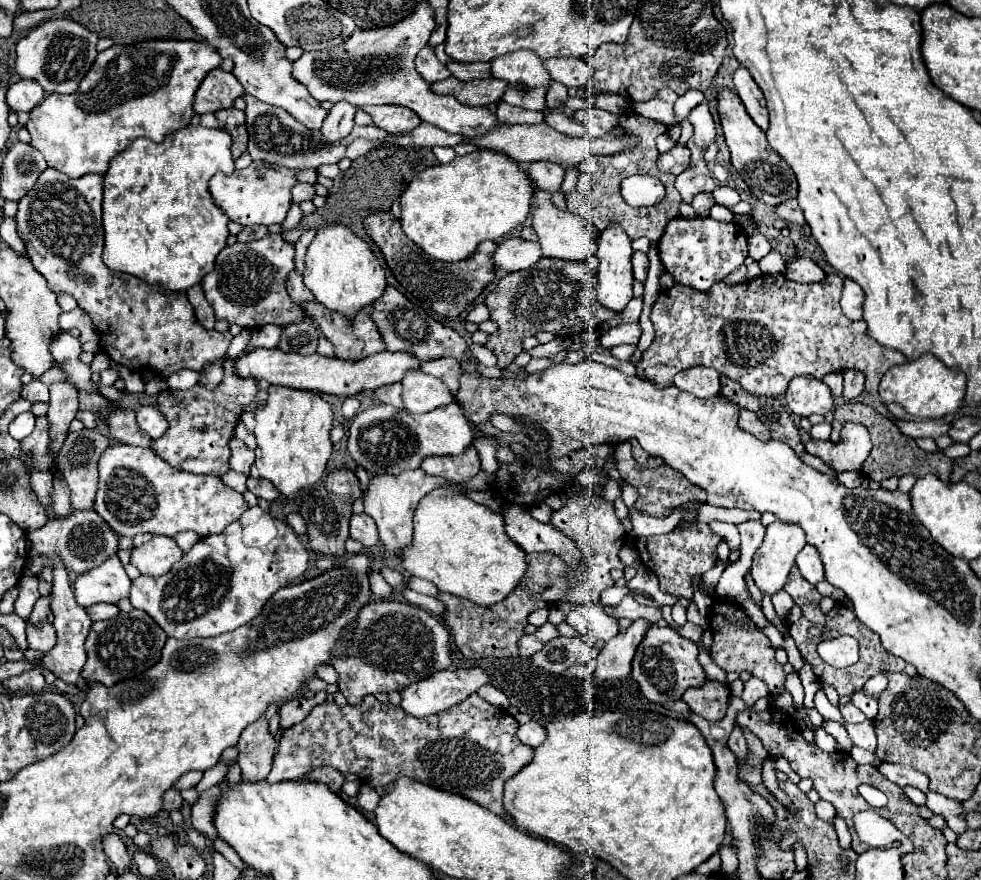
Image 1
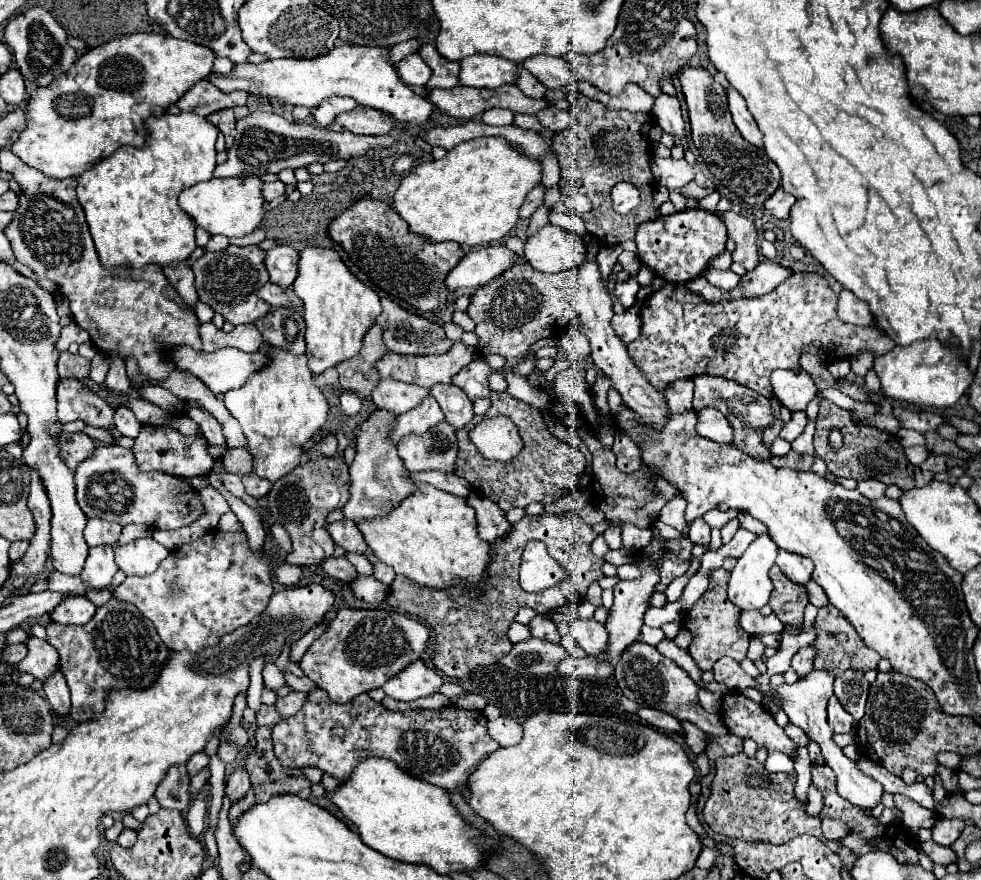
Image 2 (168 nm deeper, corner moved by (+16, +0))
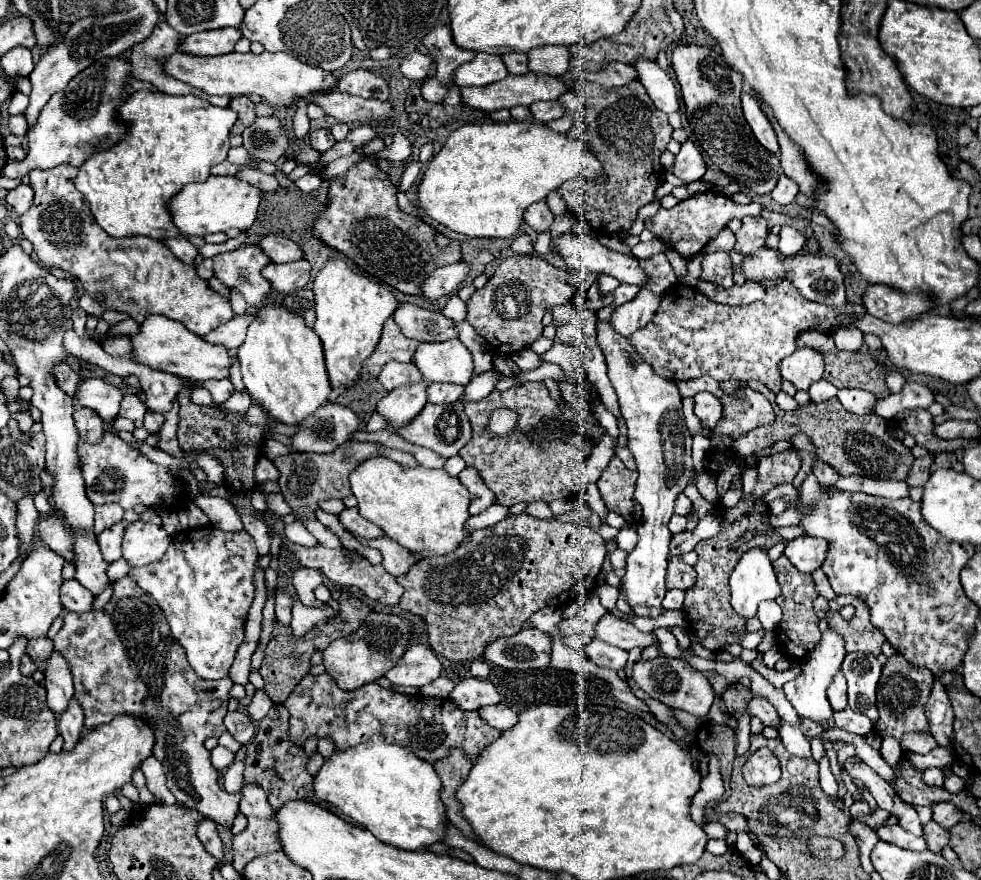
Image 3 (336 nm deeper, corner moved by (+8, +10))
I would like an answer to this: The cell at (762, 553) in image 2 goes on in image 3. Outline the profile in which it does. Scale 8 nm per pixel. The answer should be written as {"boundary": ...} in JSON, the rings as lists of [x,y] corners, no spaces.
{"boundary":[[[754,546],[742,554],[730,576],[730,592],[734,610],[744,618],[756,616],[756,608],[762,600],[780,596],[780,584],[768,558],[768,548]]]}

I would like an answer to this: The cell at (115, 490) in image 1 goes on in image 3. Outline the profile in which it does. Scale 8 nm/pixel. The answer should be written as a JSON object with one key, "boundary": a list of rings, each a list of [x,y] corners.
{"boundary":[[[106,430],[104,438],[98,444],[86,444],[80,440],[78,452],[84,470],[86,494],[94,506],[116,502],[124,510],[134,510],[134,506],[138,504],[148,508],[172,508],[176,506],[176,502],[186,500],[186,486],[180,478],[172,476],[164,466],[150,462],[138,450],[120,440],[112,430]]]}

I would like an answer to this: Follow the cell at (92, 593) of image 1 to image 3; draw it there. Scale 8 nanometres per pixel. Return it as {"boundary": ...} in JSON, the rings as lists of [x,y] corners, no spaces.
{"boundary":[[[114,524],[112,528],[98,534],[98,544],[102,544],[102,556],[106,562],[122,558],[122,536],[124,536],[122,524]]]}

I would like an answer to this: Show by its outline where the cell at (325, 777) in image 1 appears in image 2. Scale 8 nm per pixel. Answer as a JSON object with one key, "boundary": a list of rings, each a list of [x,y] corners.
{"boundary":[[[256,728],[254,750],[246,756],[244,768],[250,776],[256,802],[262,804],[276,794],[296,794],[304,800],[310,798],[310,780],[298,768],[284,768],[272,750],[272,728]]]}

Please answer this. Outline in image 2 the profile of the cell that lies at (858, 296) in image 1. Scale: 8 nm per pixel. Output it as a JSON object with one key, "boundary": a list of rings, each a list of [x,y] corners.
{"boundary":[[[842,290],[838,294],[838,316],[844,318],[844,322],[856,324],[856,326],[876,326],[876,320],[868,308],[868,304],[860,298],[856,298],[852,292]]]}

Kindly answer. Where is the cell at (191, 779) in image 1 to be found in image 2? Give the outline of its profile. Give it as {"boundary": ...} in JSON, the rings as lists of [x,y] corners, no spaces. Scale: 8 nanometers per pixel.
{"boundary":[[[196,752],[196,754],[186,762],[186,764],[188,764],[188,772],[190,772],[190,776],[198,774],[208,762],[210,762],[210,758],[208,758],[204,752]]]}

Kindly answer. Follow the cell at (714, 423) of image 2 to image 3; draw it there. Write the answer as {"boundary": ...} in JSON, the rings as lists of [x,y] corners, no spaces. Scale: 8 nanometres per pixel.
{"boundary":[[[700,392],[694,396],[694,414],[700,418],[702,428],[706,428],[712,434],[718,422],[724,418],[724,408],[714,394]]]}

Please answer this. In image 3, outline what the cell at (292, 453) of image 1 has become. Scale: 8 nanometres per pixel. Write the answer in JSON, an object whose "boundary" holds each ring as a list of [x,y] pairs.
{"boundary":[[[280,302],[262,306],[258,310],[258,314],[260,314],[260,318],[248,326],[248,336],[236,354],[236,358],[240,360],[242,382],[246,386],[246,392],[272,420],[276,420],[280,424],[302,422],[304,418],[312,416],[320,406],[330,402],[332,386],[330,386],[330,380],[326,374],[322,342],[316,336],[316,332],[304,324],[304,320],[300,316],[284,310],[284,306]]]}

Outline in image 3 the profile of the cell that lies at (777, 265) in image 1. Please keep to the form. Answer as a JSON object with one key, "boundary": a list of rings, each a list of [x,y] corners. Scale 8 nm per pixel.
{"boundary":[[[748,216],[742,220],[742,228],[736,234],[736,246],[734,250],[740,254],[754,254],[756,250],[764,248],[768,238],[766,220],[762,216]]]}

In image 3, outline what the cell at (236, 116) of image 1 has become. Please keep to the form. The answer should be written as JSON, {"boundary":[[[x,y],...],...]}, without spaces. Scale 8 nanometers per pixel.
{"boundary":[[[236,96],[236,98],[232,98],[232,102],[230,102],[228,108],[238,114],[238,120],[236,120],[234,128],[232,128],[234,134],[242,134],[242,130],[244,130],[246,126],[250,126],[250,122],[256,118],[256,114],[254,114],[254,104],[252,104],[246,96]]]}

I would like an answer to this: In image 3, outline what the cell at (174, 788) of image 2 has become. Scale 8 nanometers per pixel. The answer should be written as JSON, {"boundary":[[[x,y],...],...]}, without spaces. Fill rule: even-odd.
{"boundary":[[[128,576],[114,582],[114,594],[110,602],[102,610],[92,610],[84,614],[64,614],[64,626],[54,636],[54,648],[68,658],[68,664],[72,666],[74,676],[74,696],[84,708],[84,726],[94,728],[98,724],[110,722],[116,714],[138,714],[144,716],[146,722],[156,732],[156,746],[154,756],[156,760],[170,764],[170,774],[166,774],[166,786],[176,796],[176,800],[188,808],[194,808],[202,812],[204,816],[210,816],[214,822],[232,826],[232,820],[238,814],[238,802],[240,792],[228,794],[220,790],[218,786],[218,770],[210,764],[210,752],[204,748],[204,740],[208,736],[220,736],[226,732],[224,716],[226,706],[230,702],[230,688],[234,682],[230,678],[224,680],[202,680],[194,674],[192,666],[186,660],[184,648],[180,642],[176,642],[170,634],[170,626],[162,614],[162,610],[156,606],[156,602],[144,594],[136,582],[132,582]],[[172,714],[180,722],[180,730],[172,728],[166,722],[166,716]]]}

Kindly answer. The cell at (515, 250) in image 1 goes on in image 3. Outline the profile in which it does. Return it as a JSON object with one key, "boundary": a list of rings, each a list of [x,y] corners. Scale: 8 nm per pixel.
{"boundary":[[[464,260],[442,266],[442,268],[436,268],[428,276],[428,282],[424,282],[422,296],[430,298],[430,300],[436,300],[440,296],[452,294],[464,282],[468,272],[470,272],[470,262],[464,262]]]}

